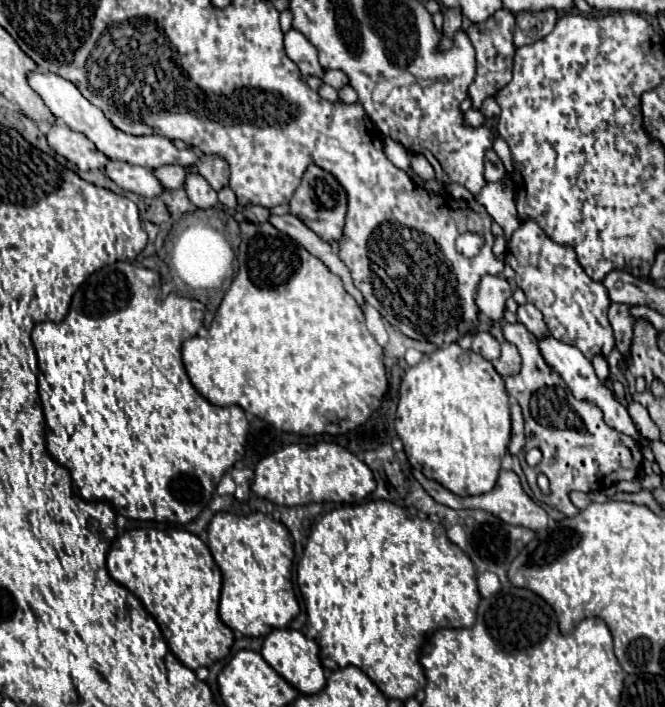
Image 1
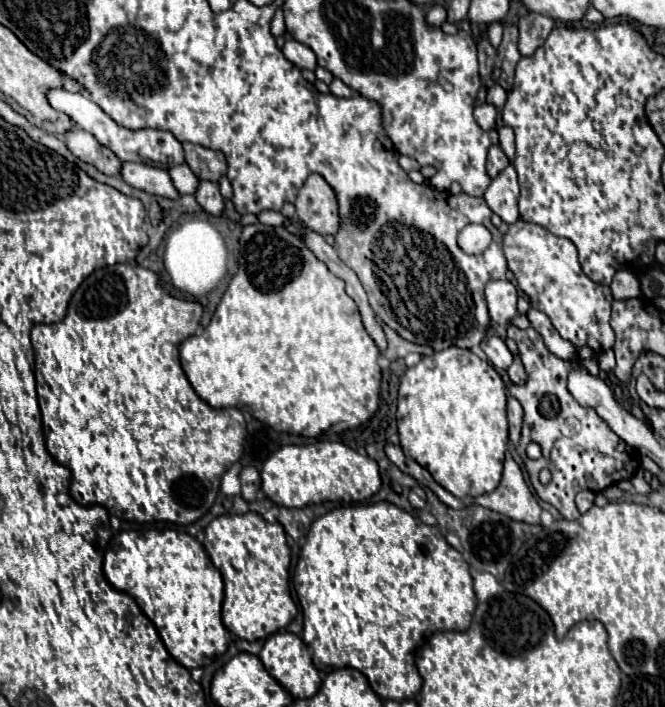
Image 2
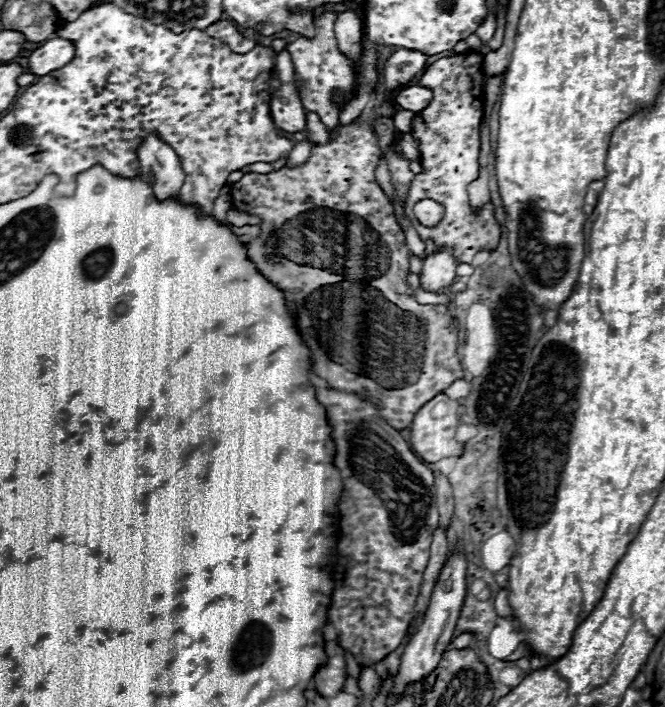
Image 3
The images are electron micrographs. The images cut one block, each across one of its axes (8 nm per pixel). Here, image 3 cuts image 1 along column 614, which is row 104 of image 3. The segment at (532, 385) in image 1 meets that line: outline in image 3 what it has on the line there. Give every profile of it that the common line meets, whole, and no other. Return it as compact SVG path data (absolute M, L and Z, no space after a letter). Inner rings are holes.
M464 52L452 58L440 58L434 64L430 64L424 74L416 80L418 86L426 86L434 90L434 98L430 102L430 106L422 112L418 112L412 120L412 134L420 140L420 152L422 152L422 166L424 172L416 174L412 188L410 188L410 196L408 202L404 206L406 216L410 218L412 226L416 228L416 232L420 234L422 240L432 238L436 246L454 246L456 256L460 262L470 264L472 258L480 252L480 250L488 250L492 252L498 242L500 242L500 224L494 216L494 208L482 208L480 212L472 212L470 208L470 198L466 192L466 186L470 182L474 182L480 174L480 164L478 164L478 154L480 154L480 122L482 122L482 114L484 114L484 88L482 88L482 78L484 78L484 66L482 66L482 56L476 52ZM430 198L438 204L444 206L444 218L436 224L436 226L422 226L412 208L416 202Z

